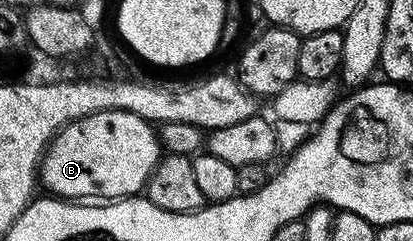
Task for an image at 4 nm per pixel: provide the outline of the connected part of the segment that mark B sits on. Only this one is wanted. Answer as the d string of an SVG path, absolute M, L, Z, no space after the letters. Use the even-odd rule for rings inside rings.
M106 110L105 112L97 112L90 114L88 118L79 118L76 122L71 122L68 126L63 127L51 143L48 144L47 150L43 154L43 161L39 164L38 181L41 183L48 195L64 200L122 200L135 195L144 189L149 180L149 176L153 172L153 168L159 163L161 157L161 147L159 144L159 135L156 127L152 123L145 121L141 116L137 116L133 112L125 112L124 110Z

